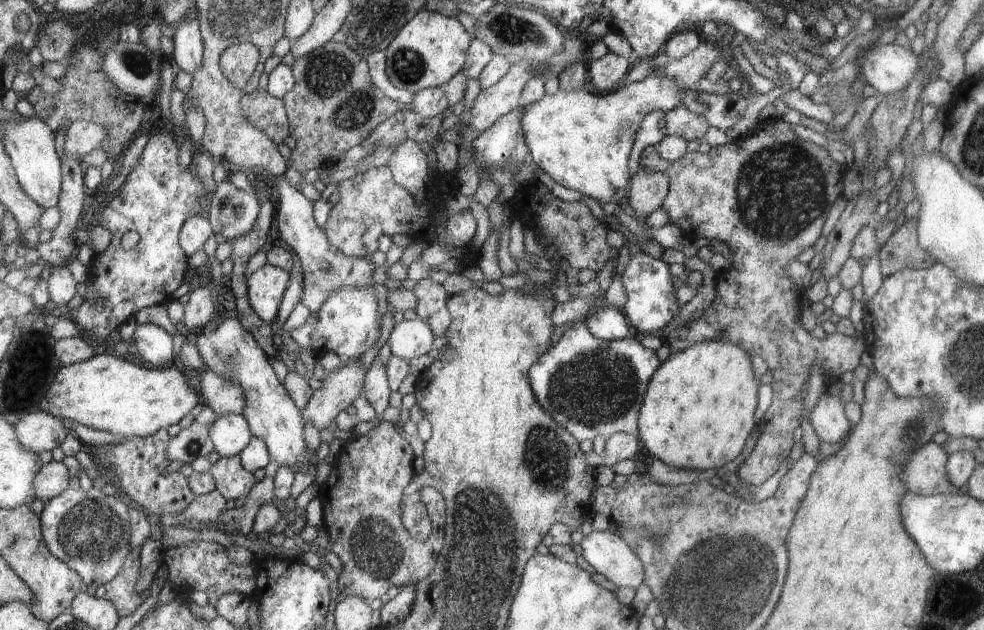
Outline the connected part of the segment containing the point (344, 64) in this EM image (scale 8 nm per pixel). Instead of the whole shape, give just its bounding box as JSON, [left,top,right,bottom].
[282,42,406,174]

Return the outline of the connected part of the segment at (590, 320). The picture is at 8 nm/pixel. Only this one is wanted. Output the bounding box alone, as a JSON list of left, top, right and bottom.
[584,307,634,341]

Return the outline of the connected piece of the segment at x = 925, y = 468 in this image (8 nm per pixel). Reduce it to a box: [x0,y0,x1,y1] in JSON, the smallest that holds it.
[904,441,959,495]

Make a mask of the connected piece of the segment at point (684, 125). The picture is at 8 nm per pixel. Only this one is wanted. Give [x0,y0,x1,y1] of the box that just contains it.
[664,104,710,142]

